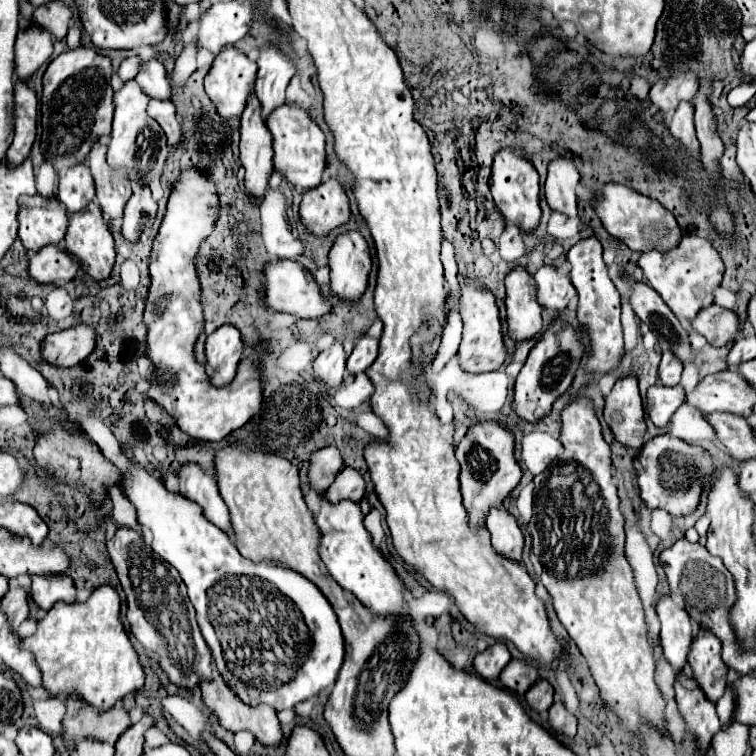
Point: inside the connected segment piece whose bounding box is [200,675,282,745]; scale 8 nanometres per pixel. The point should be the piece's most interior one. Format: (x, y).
(262, 721)

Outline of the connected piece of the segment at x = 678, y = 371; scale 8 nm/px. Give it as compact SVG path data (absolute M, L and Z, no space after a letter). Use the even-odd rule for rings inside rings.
M664 351L664 353L662 353L660 367L658 367L660 383L662 383L662 385L666 385L666 387L678 385L680 375L682 375L682 363L680 363L680 361L670 353L670 351Z

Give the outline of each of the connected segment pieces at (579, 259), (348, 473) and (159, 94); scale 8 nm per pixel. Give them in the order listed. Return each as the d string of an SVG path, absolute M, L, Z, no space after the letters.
M596 237L580 239L568 251L568 261L572 265L570 279L578 291L578 321L586 327L592 341L592 355L588 357L586 369L606 373L614 369L624 355L622 325L620 325L620 295L608 275L608 267L602 261L602 245Z
M344 467L336 477L336 481L330 485L330 489L326 491L332 503L338 503L342 499L360 501L364 493L366 493L366 481L360 477L360 473L354 467Z
M152 59L144 65L144 69L136 75L138 85L144 89L146 95L160 99L160 101L170 101L172 99L172 85L166 75L166 69L160 61Z

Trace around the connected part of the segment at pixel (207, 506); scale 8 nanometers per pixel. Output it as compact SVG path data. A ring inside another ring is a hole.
M186 463L186 465L180 467L178 483L180 483L180 493L186 499L196 501L204 509L204 515L206 515L208 521L212 521L224 533L230 533L228 507L220 497L214 475L202 471L200 465Z

